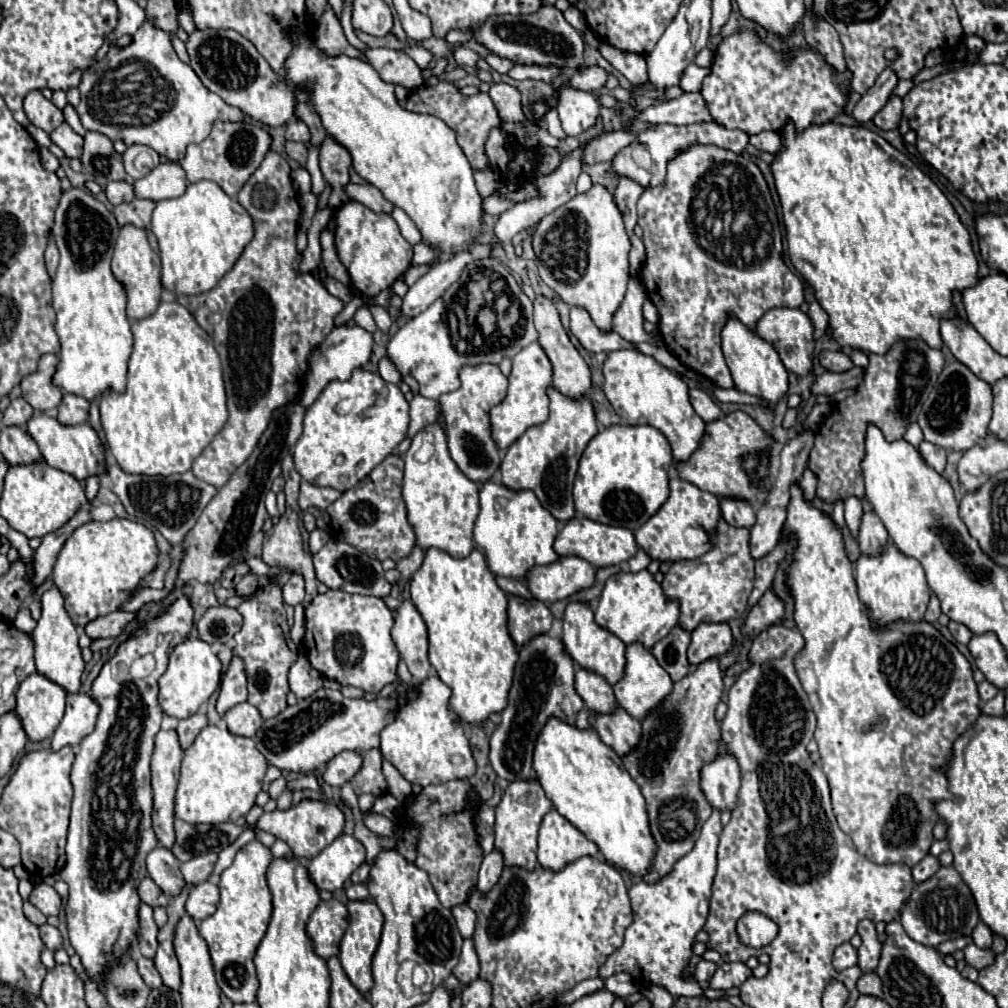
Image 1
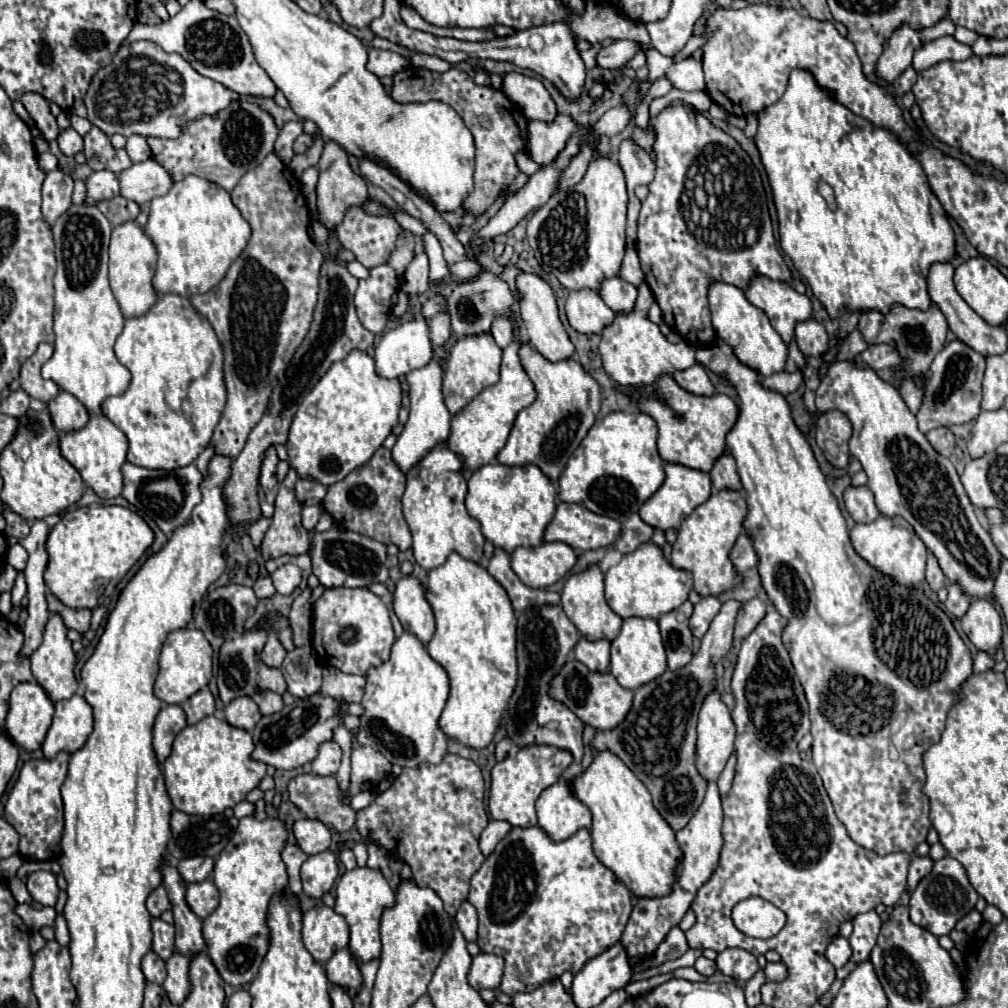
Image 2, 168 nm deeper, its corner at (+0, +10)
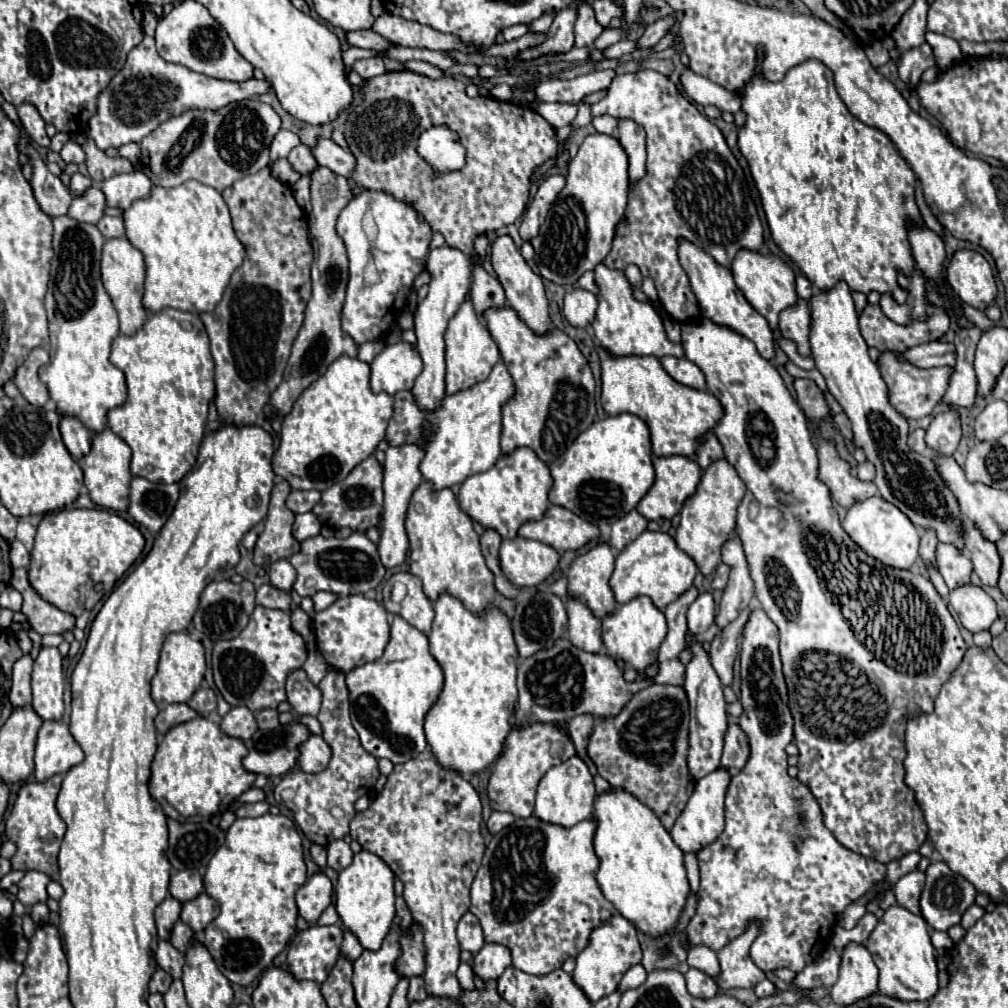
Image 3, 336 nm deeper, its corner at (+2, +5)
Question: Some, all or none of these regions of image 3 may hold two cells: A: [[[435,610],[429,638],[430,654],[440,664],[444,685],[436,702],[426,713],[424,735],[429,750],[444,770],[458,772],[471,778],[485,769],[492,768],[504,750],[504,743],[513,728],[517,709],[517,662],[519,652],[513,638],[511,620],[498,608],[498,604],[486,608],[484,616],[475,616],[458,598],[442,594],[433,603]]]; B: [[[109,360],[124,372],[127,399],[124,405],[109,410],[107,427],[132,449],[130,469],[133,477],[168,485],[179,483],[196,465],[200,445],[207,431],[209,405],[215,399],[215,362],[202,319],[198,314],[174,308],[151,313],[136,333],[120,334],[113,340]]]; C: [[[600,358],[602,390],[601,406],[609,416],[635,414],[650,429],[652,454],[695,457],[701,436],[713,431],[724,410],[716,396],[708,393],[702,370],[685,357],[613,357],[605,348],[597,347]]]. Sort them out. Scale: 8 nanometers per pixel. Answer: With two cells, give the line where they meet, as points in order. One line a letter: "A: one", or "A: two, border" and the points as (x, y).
A: one
B: one
C: two, border (659, 359), (663, 369), (677, 381), (697, 389), (706, 390)

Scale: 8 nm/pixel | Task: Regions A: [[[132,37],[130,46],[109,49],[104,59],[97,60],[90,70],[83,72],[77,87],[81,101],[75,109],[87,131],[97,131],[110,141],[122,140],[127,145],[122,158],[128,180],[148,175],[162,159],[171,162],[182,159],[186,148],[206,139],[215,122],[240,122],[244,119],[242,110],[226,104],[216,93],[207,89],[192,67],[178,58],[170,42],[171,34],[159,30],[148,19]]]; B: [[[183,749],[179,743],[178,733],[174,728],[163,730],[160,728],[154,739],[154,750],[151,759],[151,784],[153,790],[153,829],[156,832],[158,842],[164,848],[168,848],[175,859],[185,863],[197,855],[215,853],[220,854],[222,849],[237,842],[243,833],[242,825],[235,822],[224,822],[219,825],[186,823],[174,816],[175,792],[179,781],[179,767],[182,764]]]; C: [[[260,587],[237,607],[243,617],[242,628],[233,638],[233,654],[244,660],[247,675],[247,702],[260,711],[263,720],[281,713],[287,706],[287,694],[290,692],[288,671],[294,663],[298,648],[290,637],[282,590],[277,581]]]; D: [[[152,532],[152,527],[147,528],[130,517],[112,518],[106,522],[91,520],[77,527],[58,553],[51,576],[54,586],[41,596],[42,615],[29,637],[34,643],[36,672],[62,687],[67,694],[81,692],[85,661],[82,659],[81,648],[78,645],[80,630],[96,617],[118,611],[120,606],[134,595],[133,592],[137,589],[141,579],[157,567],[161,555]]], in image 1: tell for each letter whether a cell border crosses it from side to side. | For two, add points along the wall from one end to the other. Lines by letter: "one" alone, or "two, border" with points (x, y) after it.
A: two, border (127, 146), (134, 143), (146, 144), (162, 158)
B: two, border (175, 818), (173, 821), (174, 839), (170, 849)
C: one
D: two, border (55, 585), (63, 599), (65, 613), (71, 622), (80, 629)

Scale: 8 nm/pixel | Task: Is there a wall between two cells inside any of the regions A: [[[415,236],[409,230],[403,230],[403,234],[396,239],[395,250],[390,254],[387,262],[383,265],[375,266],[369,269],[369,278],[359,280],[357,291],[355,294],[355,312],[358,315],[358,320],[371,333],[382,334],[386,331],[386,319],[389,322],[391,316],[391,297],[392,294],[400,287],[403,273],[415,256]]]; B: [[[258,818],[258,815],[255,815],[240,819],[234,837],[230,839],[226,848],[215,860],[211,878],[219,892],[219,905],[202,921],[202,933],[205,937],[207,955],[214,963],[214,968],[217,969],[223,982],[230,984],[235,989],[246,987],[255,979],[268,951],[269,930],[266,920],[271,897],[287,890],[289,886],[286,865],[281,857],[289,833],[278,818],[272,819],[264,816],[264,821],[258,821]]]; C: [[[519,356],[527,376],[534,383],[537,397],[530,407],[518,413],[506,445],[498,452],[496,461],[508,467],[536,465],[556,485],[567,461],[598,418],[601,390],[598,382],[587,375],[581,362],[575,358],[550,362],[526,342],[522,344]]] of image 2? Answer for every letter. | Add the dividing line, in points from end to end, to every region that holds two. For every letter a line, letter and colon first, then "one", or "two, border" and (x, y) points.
A: one
B: one
C: one

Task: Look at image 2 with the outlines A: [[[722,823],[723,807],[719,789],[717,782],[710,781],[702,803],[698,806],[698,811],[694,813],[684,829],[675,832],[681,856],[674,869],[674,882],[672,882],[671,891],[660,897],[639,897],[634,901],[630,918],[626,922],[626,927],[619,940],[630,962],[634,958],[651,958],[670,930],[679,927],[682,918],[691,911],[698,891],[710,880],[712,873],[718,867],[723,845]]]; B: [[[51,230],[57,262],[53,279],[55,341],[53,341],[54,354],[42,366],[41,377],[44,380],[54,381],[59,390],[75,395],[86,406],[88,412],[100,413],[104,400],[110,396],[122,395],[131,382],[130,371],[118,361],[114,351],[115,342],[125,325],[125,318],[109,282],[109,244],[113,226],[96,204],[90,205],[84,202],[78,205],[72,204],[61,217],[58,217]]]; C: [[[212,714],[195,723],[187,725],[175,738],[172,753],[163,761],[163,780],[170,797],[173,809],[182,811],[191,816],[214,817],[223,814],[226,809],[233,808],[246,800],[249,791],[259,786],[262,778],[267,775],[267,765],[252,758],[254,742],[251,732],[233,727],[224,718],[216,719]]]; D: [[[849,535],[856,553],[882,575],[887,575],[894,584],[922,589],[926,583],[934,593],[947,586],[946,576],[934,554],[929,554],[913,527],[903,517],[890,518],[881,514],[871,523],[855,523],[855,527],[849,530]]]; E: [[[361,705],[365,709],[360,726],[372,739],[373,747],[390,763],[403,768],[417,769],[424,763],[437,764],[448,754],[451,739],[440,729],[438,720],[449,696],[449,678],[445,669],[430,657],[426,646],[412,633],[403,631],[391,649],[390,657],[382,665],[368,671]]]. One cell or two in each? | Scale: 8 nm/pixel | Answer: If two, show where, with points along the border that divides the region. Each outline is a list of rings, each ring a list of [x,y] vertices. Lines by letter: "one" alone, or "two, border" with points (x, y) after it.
A: one
B: one
C: one
D: two, border (928, 553), (924, 569), (924, 580), (926, 582)
E: one

